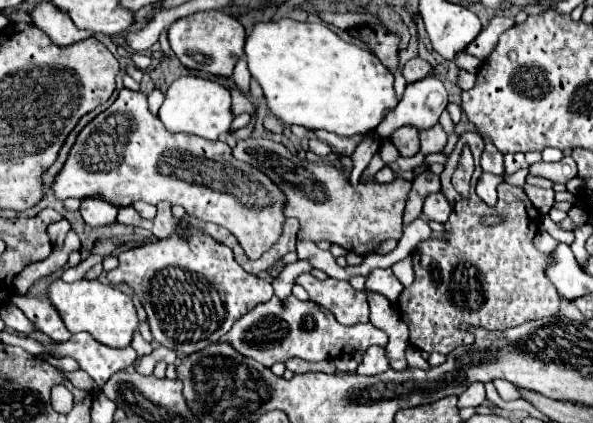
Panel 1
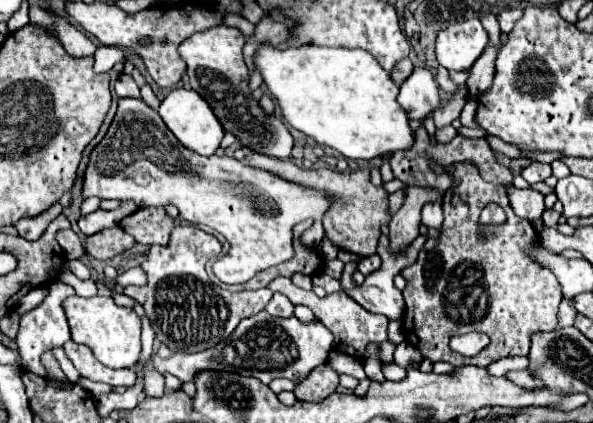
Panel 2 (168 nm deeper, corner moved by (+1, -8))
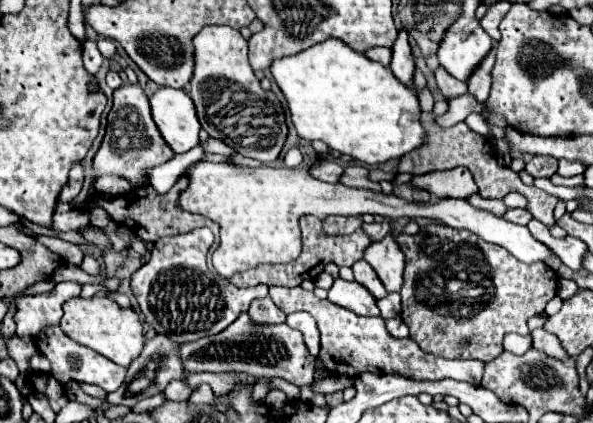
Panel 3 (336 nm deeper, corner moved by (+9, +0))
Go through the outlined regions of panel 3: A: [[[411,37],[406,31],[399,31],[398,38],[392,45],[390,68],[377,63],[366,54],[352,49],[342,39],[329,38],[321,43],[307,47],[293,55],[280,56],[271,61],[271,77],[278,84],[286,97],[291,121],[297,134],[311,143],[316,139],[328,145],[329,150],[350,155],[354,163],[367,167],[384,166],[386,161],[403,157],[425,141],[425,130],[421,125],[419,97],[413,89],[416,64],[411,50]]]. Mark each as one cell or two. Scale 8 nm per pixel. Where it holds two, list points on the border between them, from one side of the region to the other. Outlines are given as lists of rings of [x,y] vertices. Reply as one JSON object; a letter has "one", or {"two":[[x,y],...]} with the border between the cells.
{"A":{"two":[[389,68],[401,82],[412,88]]}}

